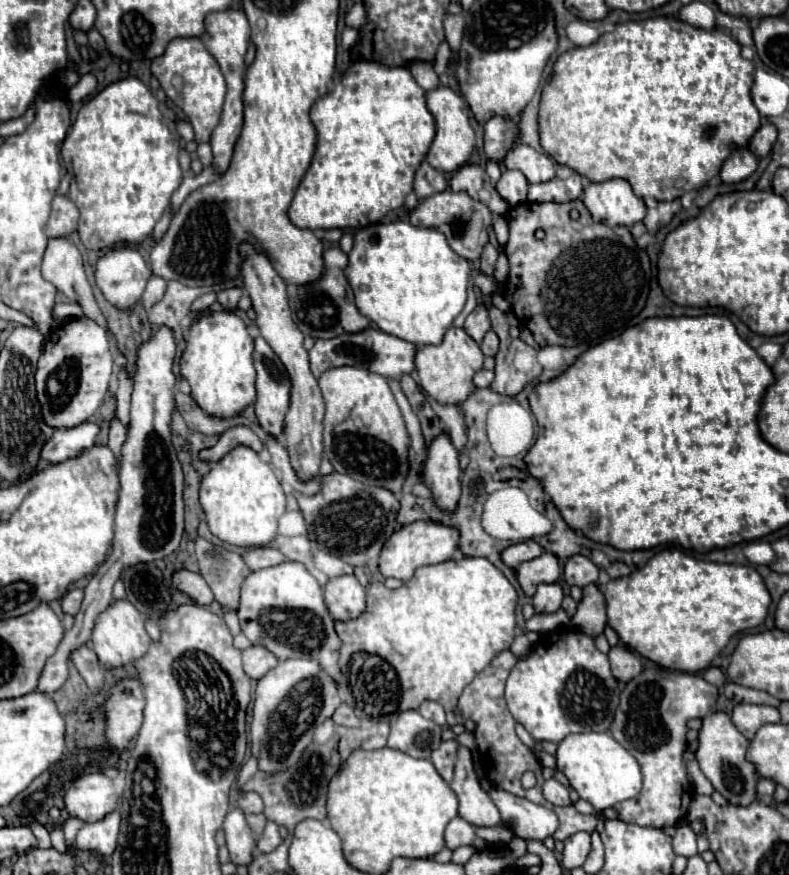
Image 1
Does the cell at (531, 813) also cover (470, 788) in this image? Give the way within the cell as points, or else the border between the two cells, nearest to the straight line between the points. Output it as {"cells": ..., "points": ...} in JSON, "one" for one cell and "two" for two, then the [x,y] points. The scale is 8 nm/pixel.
{"cells":"two","points":[[489,793],[494,805],[500,810],[502,817],[506,821],[512,821],[512,830]]}

